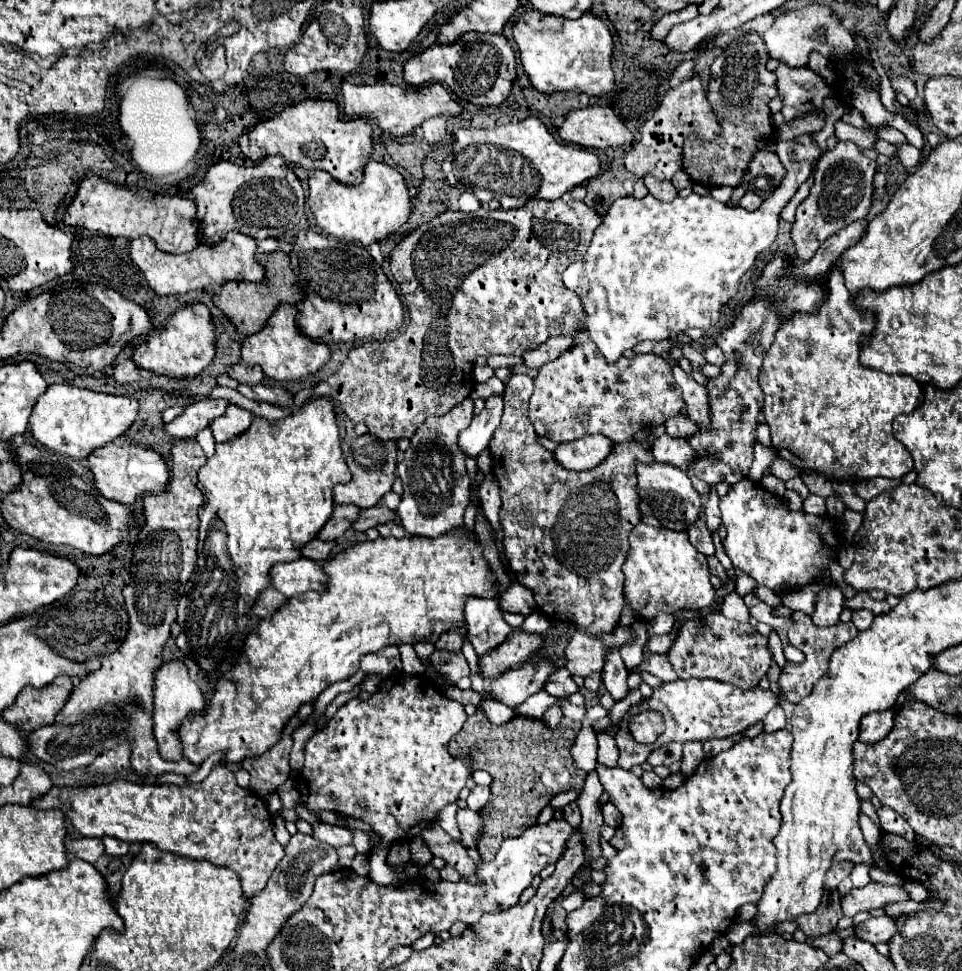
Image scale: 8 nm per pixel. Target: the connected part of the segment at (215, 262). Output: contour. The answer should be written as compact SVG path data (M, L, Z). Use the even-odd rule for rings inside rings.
M228 232L228 236L218 244L200 244L200 248L194 248L192 252L186 254L162 252L148 236L134 238L128 244L128 254L132 262L140 268L150 288L160 296L184 294L206 286L222 286L224 282L230 280L258 282L264 278L264 268L254 260L254 252L256 252L256 242L250 236L244 236L240 232Z

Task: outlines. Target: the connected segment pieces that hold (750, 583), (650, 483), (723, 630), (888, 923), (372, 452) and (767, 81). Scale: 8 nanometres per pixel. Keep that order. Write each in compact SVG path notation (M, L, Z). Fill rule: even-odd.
M734 568L734 574L736 574L736 588L734 588L734 592L736 592L736 594L746 596L746 594L750 594L750 592L754 592L754 590L756 590L756 580L752 580L750 576L740 574L740 572L738 572L738 568Z
M636 462L636 478L638 478L638 496L640 496L640 512L650 514L664 528L670 530L686 530L700 514L700 494L692 488L690 478L684 470L672 468L672 464L644 464Z
M708 614L688 620L680 628L666 656L678 678L712 678L742 690L758 686L774 660L766 636L762 636L752 624L728 620L722 614Z
M880 916L880 918L870 918L862 924L854 926L854 936L872 944L878 942L888 942L896 934L896 918L894 916Z
M372 434L360 436L346 454L346 464L352 472L352 480L348 484L338 484L334 488L334 504L354 504L358 508L370 508L380 502L380 498L390 492L396 472L396 442L382 442L376 440Z
M748 32L734 42L730 42L720 54L714 64L712 64L712 78L708 82L708 102L712 106L712 112L722 128L722 134L716 136L716 140L696 140L696 136L690 136L692 142L684 142L684 172L692 178L694 184L702 184L706 188L716 188L716 186L738 186L748 162L752 160L754 152L758 150L756 142L758 140L770 140L774 138L774 126L770 124L770 108L768 102L776 96L776 74L766 70L768 62L768 52L764 46L764 40L756 32Z

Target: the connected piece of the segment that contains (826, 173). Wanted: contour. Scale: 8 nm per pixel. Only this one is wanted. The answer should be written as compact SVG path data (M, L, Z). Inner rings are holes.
M838 142L836 148L826 150L812 172L814 184L810 194L796 208L796 222L792 226L792 240L796 244L796 254L800 260L808 262L820 244L836 234L840 228L854 220L868 216L872 206L872 178L876 174L876 162L862 154L862 150L852 142Z

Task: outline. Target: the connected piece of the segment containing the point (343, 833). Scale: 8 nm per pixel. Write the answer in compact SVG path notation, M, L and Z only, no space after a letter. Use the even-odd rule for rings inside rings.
M326 822L312 824L312 838L320 840L320 842L326 842L326 844L330 844L334 848L340 848L344 844L352 844L352 834L348 830L326 824Z

